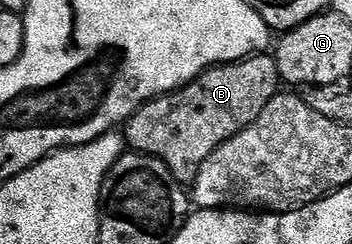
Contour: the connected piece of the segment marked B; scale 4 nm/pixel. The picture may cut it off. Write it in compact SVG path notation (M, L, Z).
M256 54L246 56L243 60L235 60L231 64L214 64L212 68L206 68L193 82L183 85L175 92L154 96L149 102L142 104L126 122L126 147L132 152L156 156L161 162L165 162L165 166L169 166L179 184L190 185L209 154L213 154L222 144L229 142L229 138L257 122L257 118L261 118L261 110L265 110L265 106L269 106L271 99L280 95L280 92L281 81L274 55Z

